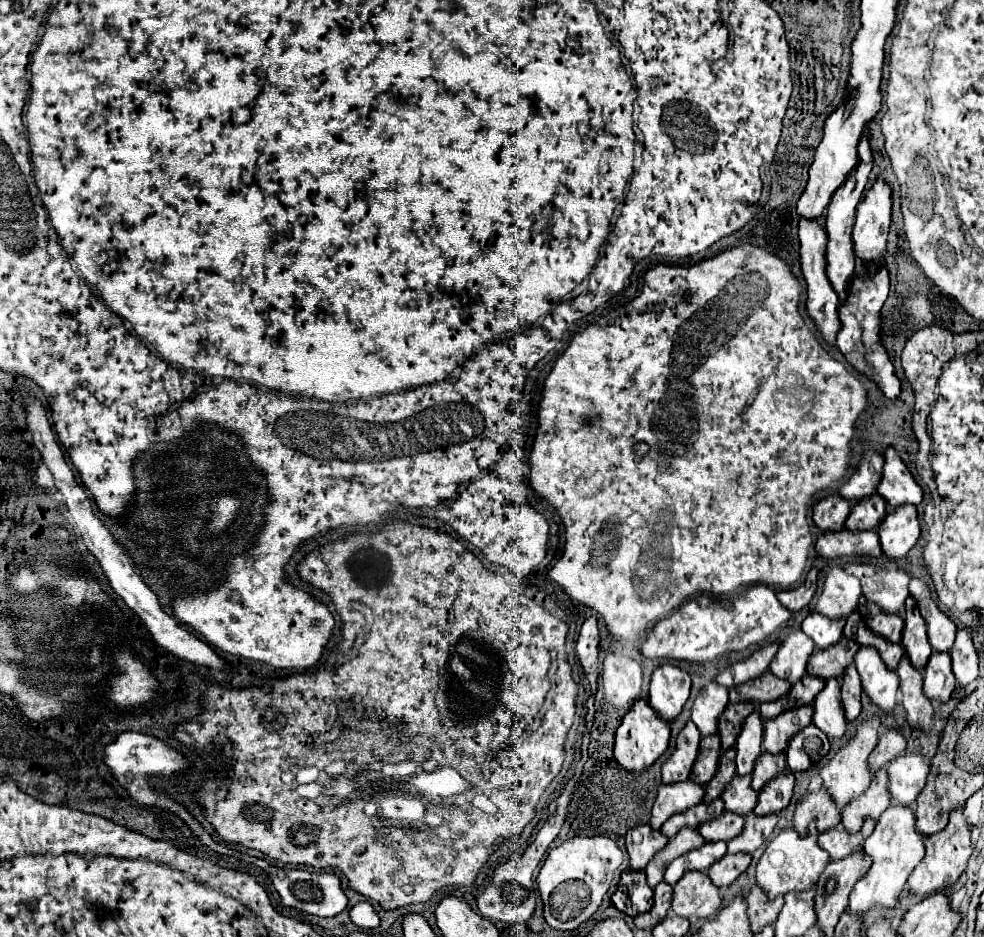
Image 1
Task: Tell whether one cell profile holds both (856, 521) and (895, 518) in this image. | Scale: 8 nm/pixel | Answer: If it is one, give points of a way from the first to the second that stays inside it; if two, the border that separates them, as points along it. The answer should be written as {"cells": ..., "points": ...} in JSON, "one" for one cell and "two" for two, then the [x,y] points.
{"cells":"two","points":[[877,530],[877,528],[880,526],[880,521],[883,521],[884,517],[886,516],[887,506]]}

